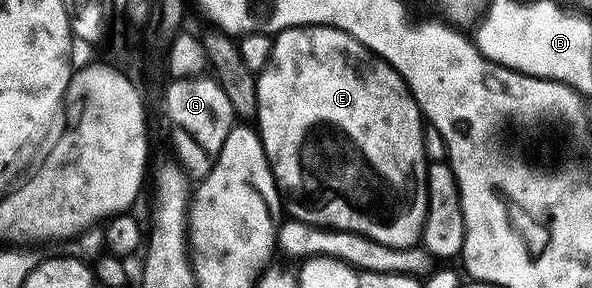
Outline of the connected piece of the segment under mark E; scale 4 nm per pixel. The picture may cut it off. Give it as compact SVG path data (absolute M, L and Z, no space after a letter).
M290 27L278 32L271 44L271 60L257 75L257 130L271 172L275 174L275 183L279 187L282 202L287 207L287 215L315 227L326 227L333 231L352 231L381 241L381 245L390 247L414 247L423 238L423 226L427 216L427 164L429 162L423 144L425 120L419 110L411 90L401 76L387 64L380 55L374 55L365 45L361 45L349 33L336 27Z

